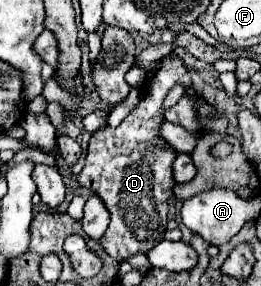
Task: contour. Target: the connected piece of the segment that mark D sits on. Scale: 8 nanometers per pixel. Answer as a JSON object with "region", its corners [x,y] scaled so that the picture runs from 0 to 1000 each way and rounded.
{"region":[[[690,199],[636,206],[628,227],[567,269],[544,311],[544,353],[452,444],[398,444],[352,465],[330,577],[291,619],[314,654],[337,654],[398,703],[429,752],[421,794],[383,850],[398,878],[452,920],[529,885],[559,892],[628,836],[636,815],[644,696],[659,689],[667,654],[659,570],[674,556],[674,528],[644,514],[628,486],[613,486],[613,430],[628,423],[613,374],[674,290],[697,290],[713,311],[736,304],[728,262]]]}

